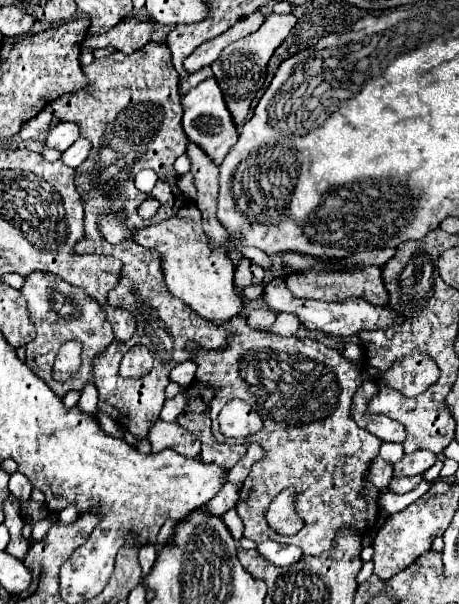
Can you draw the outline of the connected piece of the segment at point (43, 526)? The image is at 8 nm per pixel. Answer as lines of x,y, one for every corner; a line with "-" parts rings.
42,519
42,521
38,521
38,523
34,523
32,525
32,535
30,535
30,547
34,545
34,543
38,543
46,533
48,533
48,529
50,529
50,519

